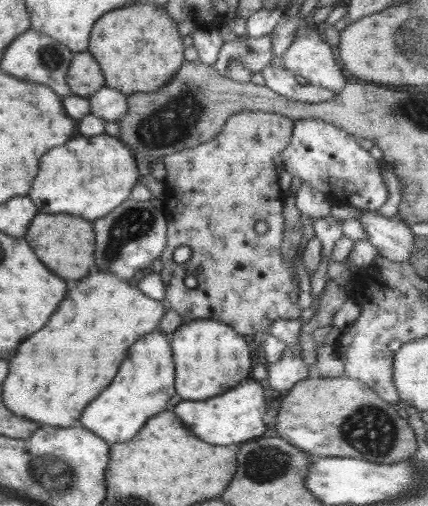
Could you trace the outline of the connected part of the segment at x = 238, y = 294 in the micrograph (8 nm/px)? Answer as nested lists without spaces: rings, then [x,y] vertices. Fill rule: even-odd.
[[[244,110],[233,114],[222,127],[222,130],[210,141],[204,142],[194,148],[185,149],[181,152],[170,154],[164,157],[164,164],[166,169],[166,177],[163,180],[166,186],[166,195],[162,198],[162,211],[166,217],[167,224],[167,244],[166,248],[162,251],[161,260],[163,263],[160,277],[162,282],[166,285],[166,302],[170,304],[172,310],[176,310],[182,317],[184,323],[195,321],[198,319],[214,319],[222,321],[230,325],[238,334],[254,334],[254,336],[263,337],[268,332],[268,327],[272,321],[276,319],[298,319],[301,313],[301,307],[298,305],[298,297],[300,295],[300,286],[298,285],[299,279],[296,274],[296,265],[294,263],[284,263],[282,254],[280,253],[280,246],[282,246],[283,237],[283,201],[284,194],[278,185],[279,170],[274,166],[273,158],[275,155],[285,150],[286,145],[290,143],[292,136],[293,121],[286,118],[284,115],[271,113],[270,111],[261,110]],[[258,222],[266,222],[268,224],[268,231],[264,234],[259,234],[254,226]],[[180,245],[189,246],[192,250],[190,259],[187,262],[176,263],[172,254]],[[184,276],[194,276],[197,280],[196,286],[193,289],[186,290]]]

